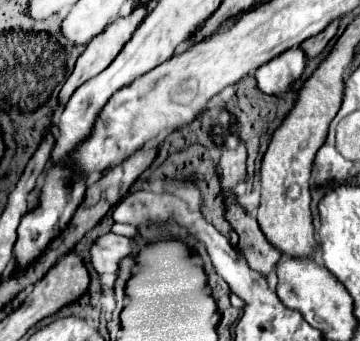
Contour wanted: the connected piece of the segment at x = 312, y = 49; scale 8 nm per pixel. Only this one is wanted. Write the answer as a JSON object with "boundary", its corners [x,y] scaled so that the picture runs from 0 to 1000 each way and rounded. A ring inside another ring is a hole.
{"boundary":[[[928,56],[894,97],[883,97],[883,103],[850,114],[850,120],[833,132],[839,150],[844,150],[856,167],[872,167],[872,161],[894,155],[894,144],[900,144],[906,126],[933,103],[933,91],[939,91],[939,56]]]}

